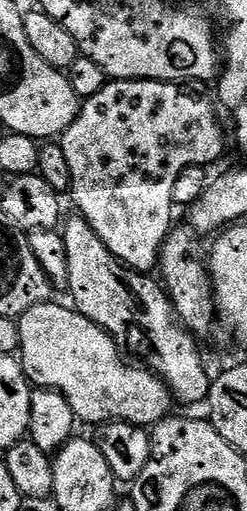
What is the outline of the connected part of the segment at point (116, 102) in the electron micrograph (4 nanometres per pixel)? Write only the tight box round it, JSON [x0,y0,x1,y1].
[61,80,223,272]

